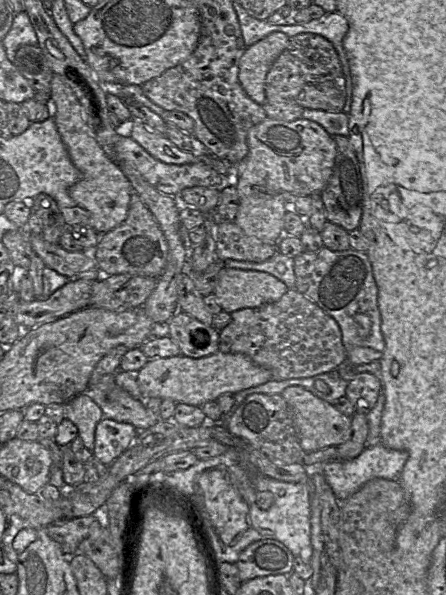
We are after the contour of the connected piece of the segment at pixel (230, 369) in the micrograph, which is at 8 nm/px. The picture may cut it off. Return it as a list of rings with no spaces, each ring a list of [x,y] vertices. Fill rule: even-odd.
[[[216,353],[202,357],[191,358],[178,355],[167,358],[149,359],[138,372],[138,383],[143,398],[158,397],[172,399],[176,403],[184,403],[201,407],[208,401],[215,401],[222,394],[236,394],[241,390],[264,384],[272,380],[270,370],[255,364],[241,353]]]

